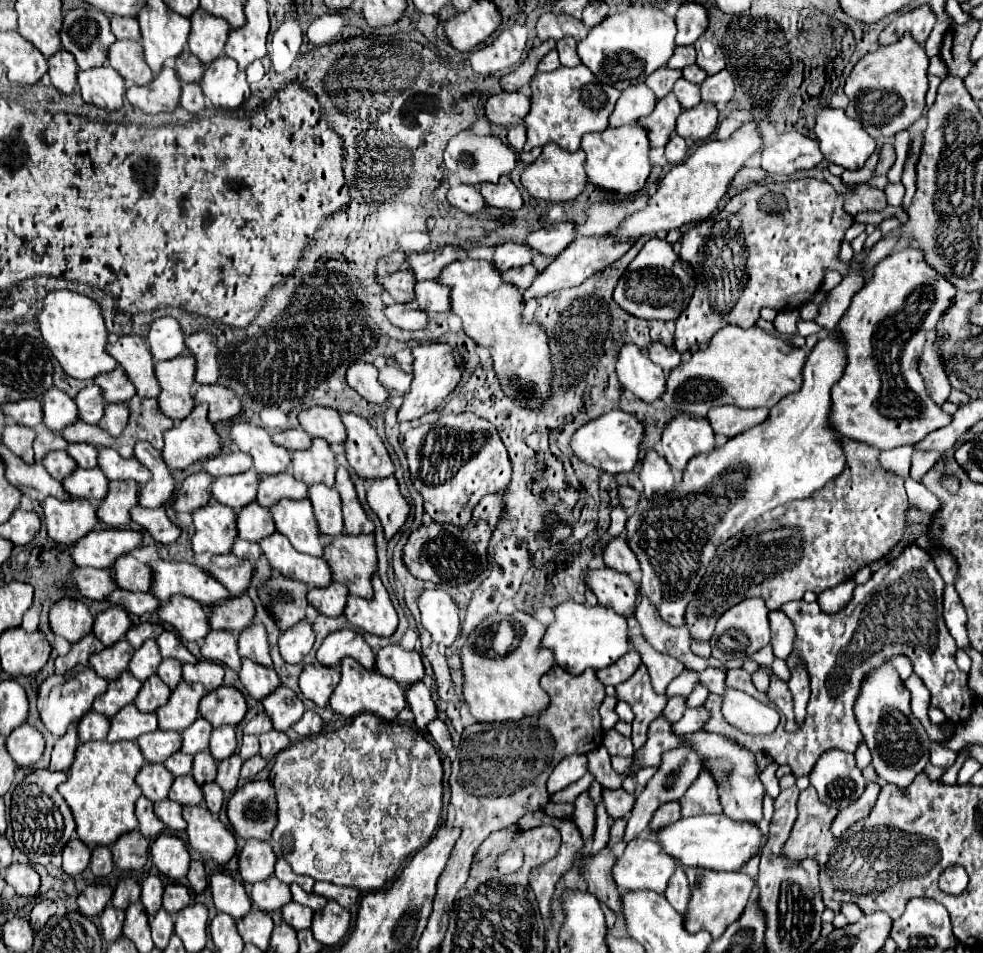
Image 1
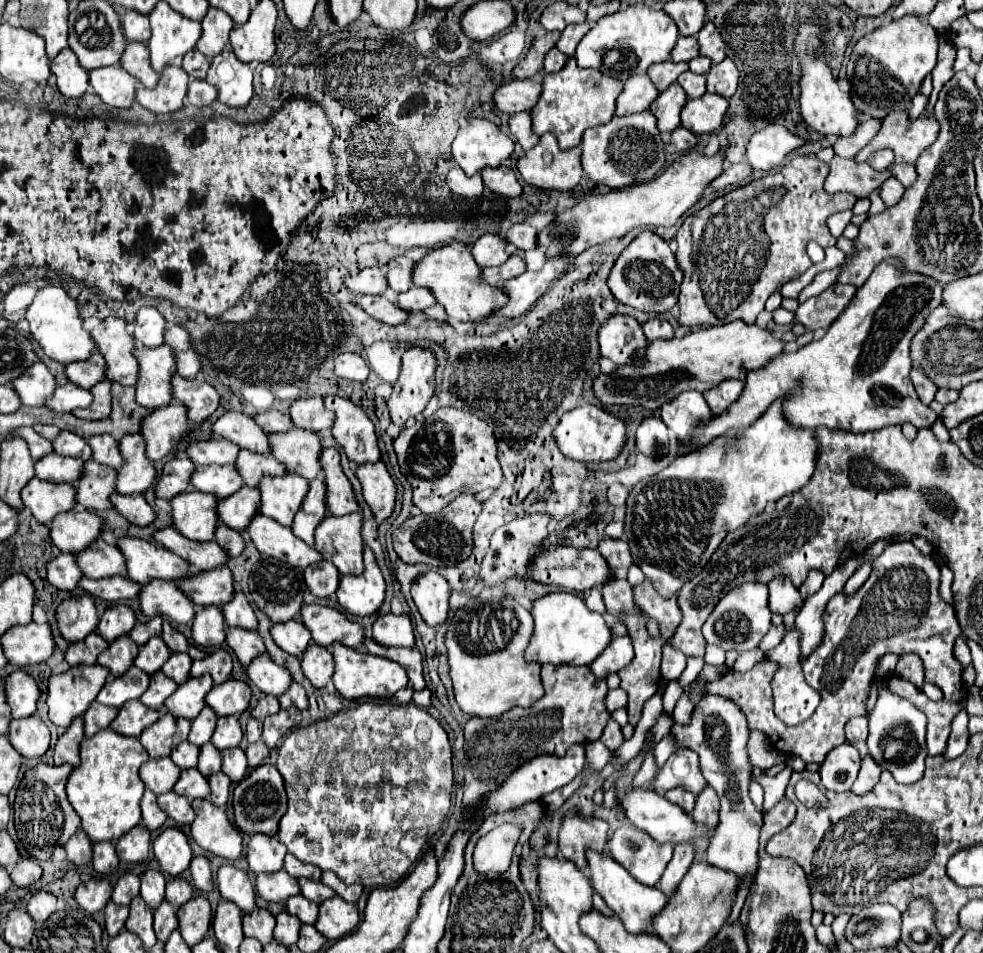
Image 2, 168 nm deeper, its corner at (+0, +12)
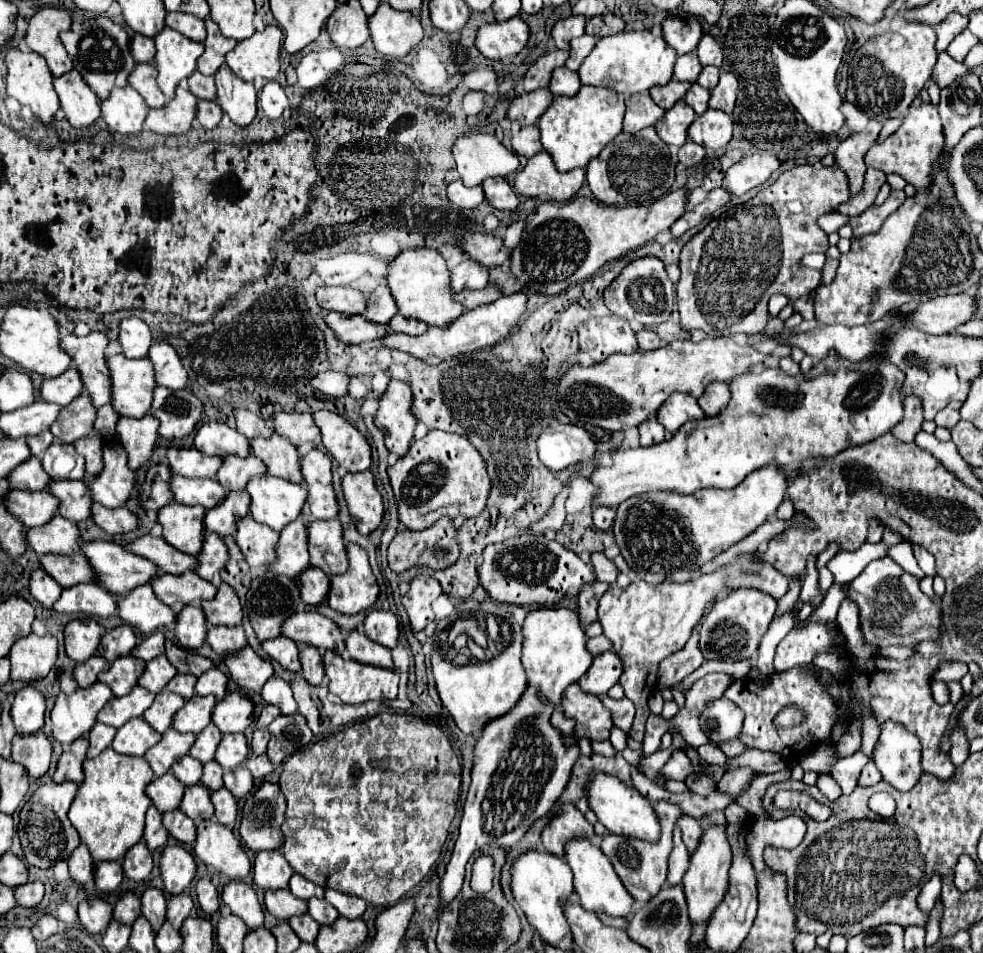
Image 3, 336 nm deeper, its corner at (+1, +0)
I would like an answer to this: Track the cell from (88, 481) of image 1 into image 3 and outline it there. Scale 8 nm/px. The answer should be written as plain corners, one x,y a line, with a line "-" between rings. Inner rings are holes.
36,456
28,458
22,466
10,472
8,480
10,488
18,490
48,490
48,484
52,482
52,478
42,470
42,462

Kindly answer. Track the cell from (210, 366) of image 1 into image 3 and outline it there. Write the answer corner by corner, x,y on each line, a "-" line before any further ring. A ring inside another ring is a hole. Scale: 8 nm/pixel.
166,340
154,342
150,348
148,358
154,362
156,382
170,388
170,390
182,390
188,386
188,372
184,370
184,364
176,352
174,346
170,346

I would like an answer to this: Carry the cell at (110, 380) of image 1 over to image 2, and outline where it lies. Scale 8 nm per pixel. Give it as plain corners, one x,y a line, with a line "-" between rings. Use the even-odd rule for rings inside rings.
99,352
91,354
91,358
83,362
71,362
65,366
65,376
69,382
89,390
95,386
95,382
101,382
105,378
105,360

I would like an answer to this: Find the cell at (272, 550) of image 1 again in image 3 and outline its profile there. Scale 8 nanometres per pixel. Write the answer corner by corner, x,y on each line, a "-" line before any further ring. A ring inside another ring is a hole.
244,516
238,522
236,542
246,556
246,562
256,570
266,570
276,560
278,532
270,530
266,524
254,522
250,516

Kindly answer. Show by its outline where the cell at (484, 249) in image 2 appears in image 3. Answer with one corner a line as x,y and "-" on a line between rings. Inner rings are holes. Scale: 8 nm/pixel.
472,258
464,260
456,268
452,268
452,290
458,292
462,288
482,288
488,284
488,268

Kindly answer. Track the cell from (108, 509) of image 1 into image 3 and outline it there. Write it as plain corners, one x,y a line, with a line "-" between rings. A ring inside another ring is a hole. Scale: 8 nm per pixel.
86,480
52,482
48,492
60,500
60,514
70,522
82,522
92,518
92,498

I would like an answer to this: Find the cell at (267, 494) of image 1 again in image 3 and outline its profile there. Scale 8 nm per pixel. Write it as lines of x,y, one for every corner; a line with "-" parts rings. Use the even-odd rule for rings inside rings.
224,458
222,470
218,470
218,482
222,482
222,486
232,492
232,490
246,490
246,482
254,476
264,476
266,474
266,466
256,458

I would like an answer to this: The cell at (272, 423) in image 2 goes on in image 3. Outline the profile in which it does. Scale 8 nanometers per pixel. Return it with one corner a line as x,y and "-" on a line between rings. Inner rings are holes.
236,410
236,428
246,436
246,438
270,438
274,434
274,428
268,426
258,414
250,410

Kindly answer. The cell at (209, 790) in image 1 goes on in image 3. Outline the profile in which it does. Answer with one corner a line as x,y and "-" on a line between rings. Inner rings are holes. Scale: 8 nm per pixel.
220,788
212,792
212,804
214,804
214,818
228,828
234,826
238,808
236,808
236,798
230,794
230,790

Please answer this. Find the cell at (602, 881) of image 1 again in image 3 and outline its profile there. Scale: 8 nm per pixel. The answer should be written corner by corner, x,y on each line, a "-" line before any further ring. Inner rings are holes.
562,804
560,814
544,828
542,844
550,854
564,856
566,842
572,838
596,838
596,832
574,804

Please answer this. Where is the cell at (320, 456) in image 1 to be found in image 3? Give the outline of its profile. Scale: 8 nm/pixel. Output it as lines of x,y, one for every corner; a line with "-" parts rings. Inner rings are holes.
274,434
272,438
254,438
250,440
250,444
252,454
266,464
270,476
278,476
296,484
306,484
300,466
300,452
288,438

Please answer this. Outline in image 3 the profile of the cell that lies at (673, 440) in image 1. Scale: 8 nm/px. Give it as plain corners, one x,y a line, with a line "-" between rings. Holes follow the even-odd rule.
672,394
658,410
656,418
670,434
676,434
682,424
692,422
692,420
702,420
702,418
706,418
706,414
702,412
702,408
698,406
694,396

